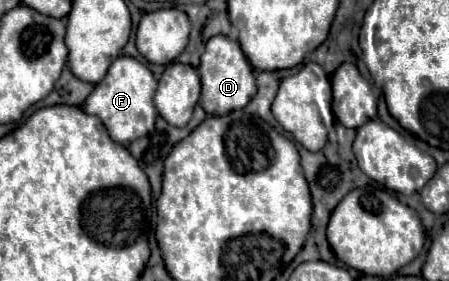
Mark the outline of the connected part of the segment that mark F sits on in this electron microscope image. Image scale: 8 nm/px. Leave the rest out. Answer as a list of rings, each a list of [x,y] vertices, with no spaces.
[[[119,56],[107,70],[105,78],[99,84],[95,84],[93,92],[87,96],[83,104],[83,110],[87,114],[99,116],[105,128],[109,130],[109,136],[115,142],[127,146],[129,142],[151,132],[151,128],[155,126],[155,118],[157,118],[153,106],[155,88],[157,88],[157,80],[153,78],[151,70],[145,64],[141,64],[137,58],[131,56]]]

